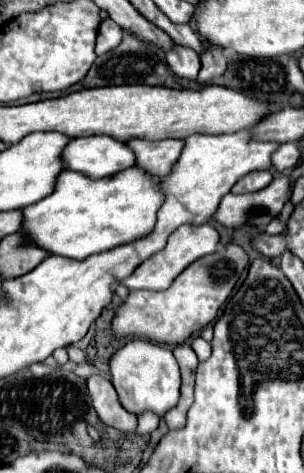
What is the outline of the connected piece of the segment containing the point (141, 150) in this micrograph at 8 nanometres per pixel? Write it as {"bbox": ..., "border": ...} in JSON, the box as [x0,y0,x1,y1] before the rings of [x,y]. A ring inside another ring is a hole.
{"bbox":[127,139,183,179],"border":[[[131,139],[127,141],[127,147],[137,157],[135,165],[159,179],[171,171],[173,161],[177,161],[177,157],[181,155],[183,141],[179,139],[163,139],[163,141]]]}

